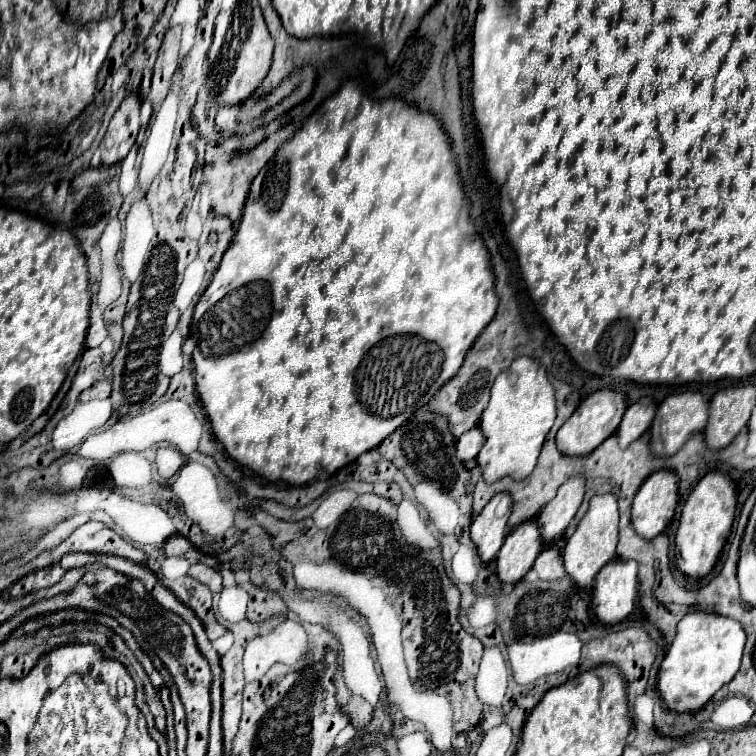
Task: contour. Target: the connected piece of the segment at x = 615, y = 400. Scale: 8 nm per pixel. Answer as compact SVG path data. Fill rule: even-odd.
M602 388L602 390L592 392L586 400L580 402L574 414L556 432L558 450L566 456L582 456L582 454L592 452L600 442L604 442L610 434L616 432L624 410L626 410L626 398L622 392L612 390L612 388Z

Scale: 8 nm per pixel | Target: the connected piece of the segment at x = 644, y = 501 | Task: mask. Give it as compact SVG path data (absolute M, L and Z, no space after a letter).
M658 470L646 478L634 496L632 526L638 536L652 540L674 516L678 504L678 478L670 470Z

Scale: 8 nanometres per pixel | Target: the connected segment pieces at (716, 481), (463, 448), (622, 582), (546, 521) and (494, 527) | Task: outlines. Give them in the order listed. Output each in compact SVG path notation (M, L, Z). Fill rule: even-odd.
M708 472L688 494L676 532L676 566L692 578L706 576L718 560L734 522L734 482L722 472Z
M474 426L472 430L464 432L464 434L458 438L458 442L456 442L458 458L460 458L460 460L472 460L472 458L476 458L478 452L480 452L480 448L482 448L482 444L484 444L484 436L482 436L480 428Z
M614 558L604 566L592 588L592 604L600 622L622 622L632 610L638 594L638 564Z
M570 476L556 492L556 496L542 508L536 522L546 542L560 538L574 518L584 498L584 476Z
M498 492L490 498L490 502L482 508L480 514L474 516L470 526L472 542L478 548L480 560L488 564L496 558L498 550L504 544L508 534L508 516L512 508L512 498L508 492Z

